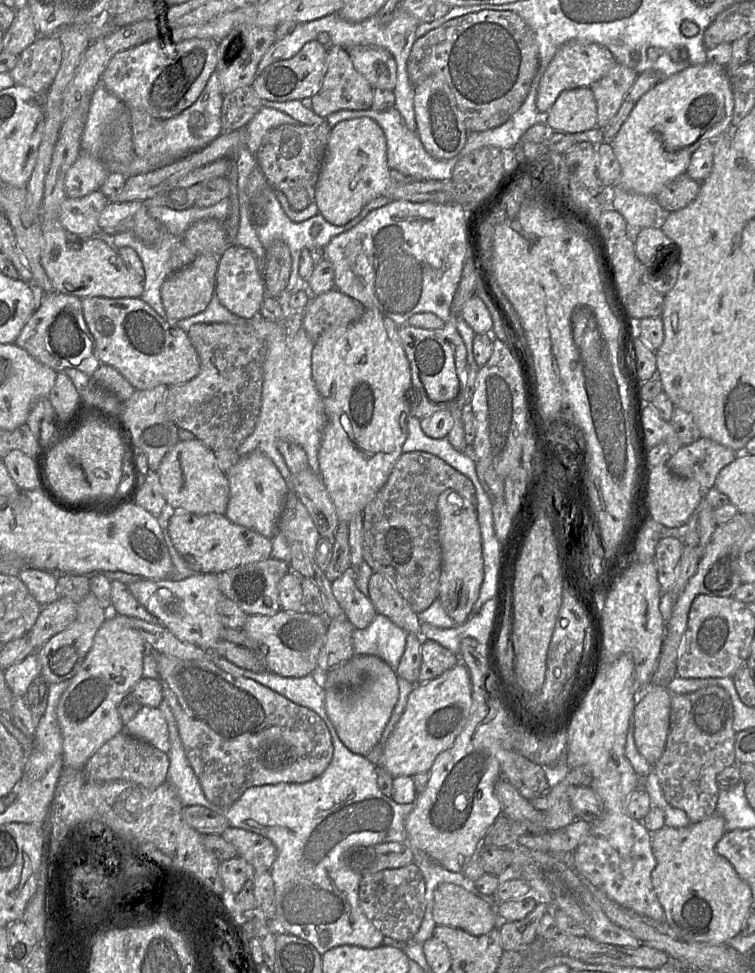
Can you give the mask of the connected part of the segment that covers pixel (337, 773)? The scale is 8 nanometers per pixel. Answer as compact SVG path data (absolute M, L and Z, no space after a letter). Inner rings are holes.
M213 657L210 660L213 660L217 667L227 673L252 679L318 714L331 734L333 756L326 770L309 782L254 786L247 789L230 807L219 807L205 796L199 779L186 756L173 712L168 702L163 699L158 708L166 720L170 739L170 749L167 753L170 762L167 782L174 789L183 807L204 806L222 813L231 827L262 835L275 844L277 857L270 868L274 883L275 916L272 920L268 920L275 935L278 932L287 932L304 939L312 944L320 955L341 945L376 948L384 944L403 950L406 943L384 936L363 913L358 898L362 876L347 865L345 853L353 846L372 846L386 842L407 843L405 820L413 810L415 802L398 804L391 797L384 795L377 783L377 766L370 762L366 756L353 753L343 744L326 713L326 689L321 682L322 672L316 671L304 677L292 678L283 677L270 671L253 672L238 667L222 657Z

